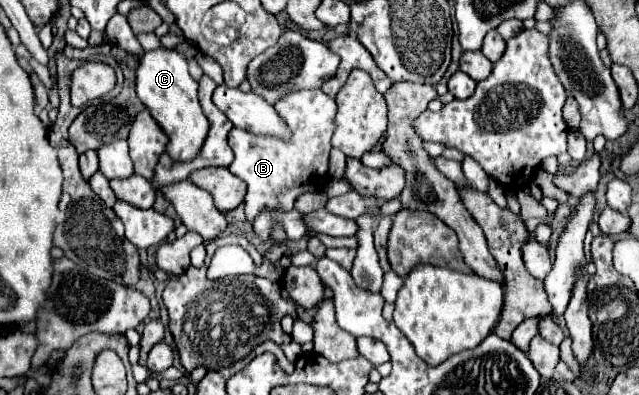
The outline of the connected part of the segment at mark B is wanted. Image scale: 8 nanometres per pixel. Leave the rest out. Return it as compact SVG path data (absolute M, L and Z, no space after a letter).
M302 89L292 91L276 101L274 109L284 117L292 129L292 139L288 143L268 137L258 137L248 131L232 129L230 147L236 155L228 167L238 179L248 185L246 191L246 217L252 223L262 207L270 209L292 209L300 193L322 189L328 179L328 155L330 155L330 137L332 137L332 119L336 115L336 103L322 89Z

